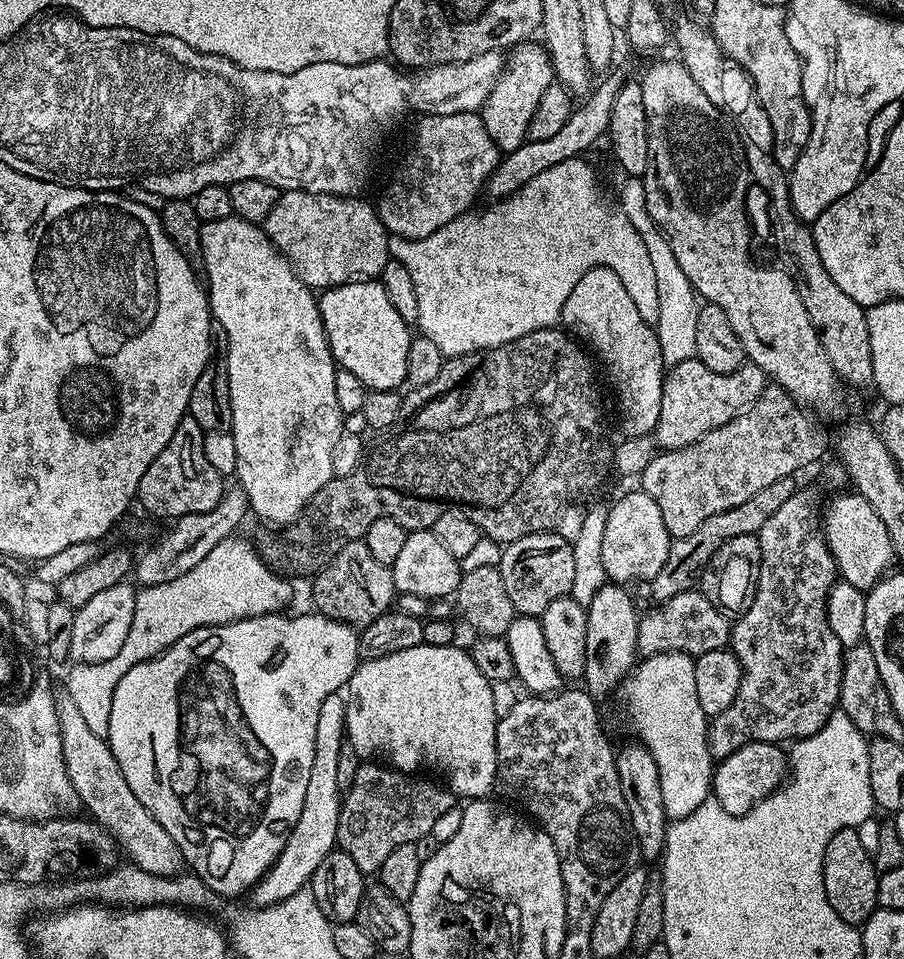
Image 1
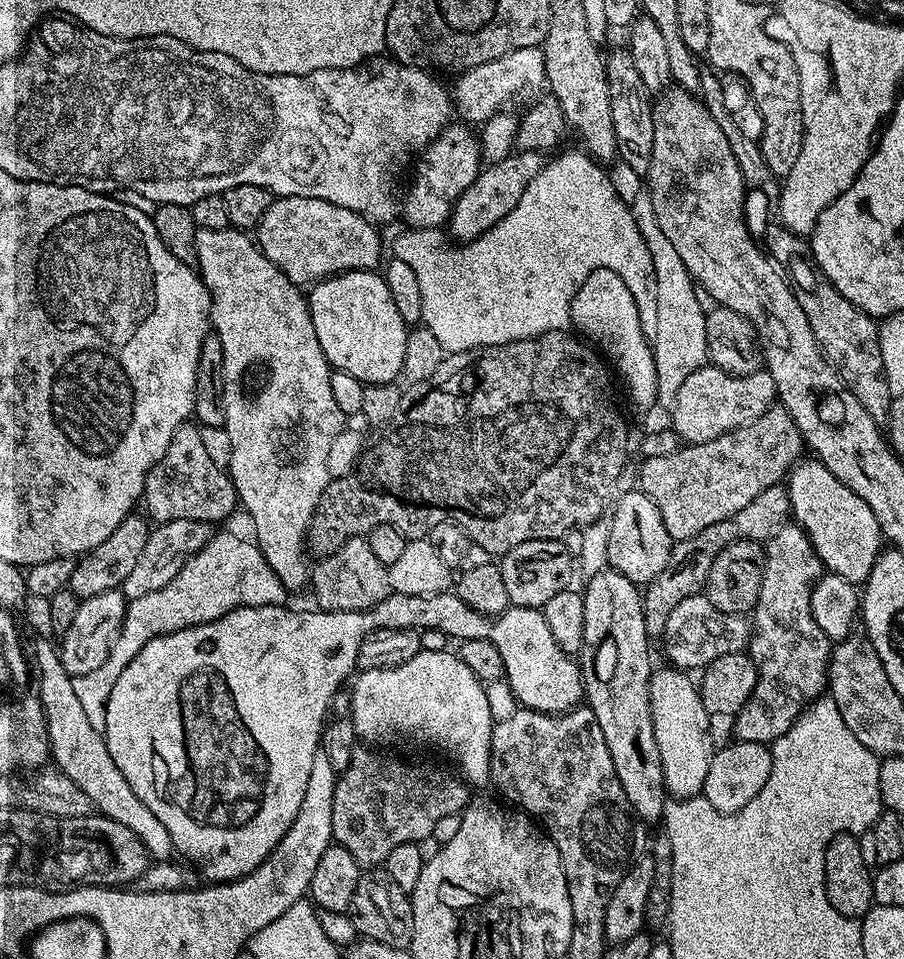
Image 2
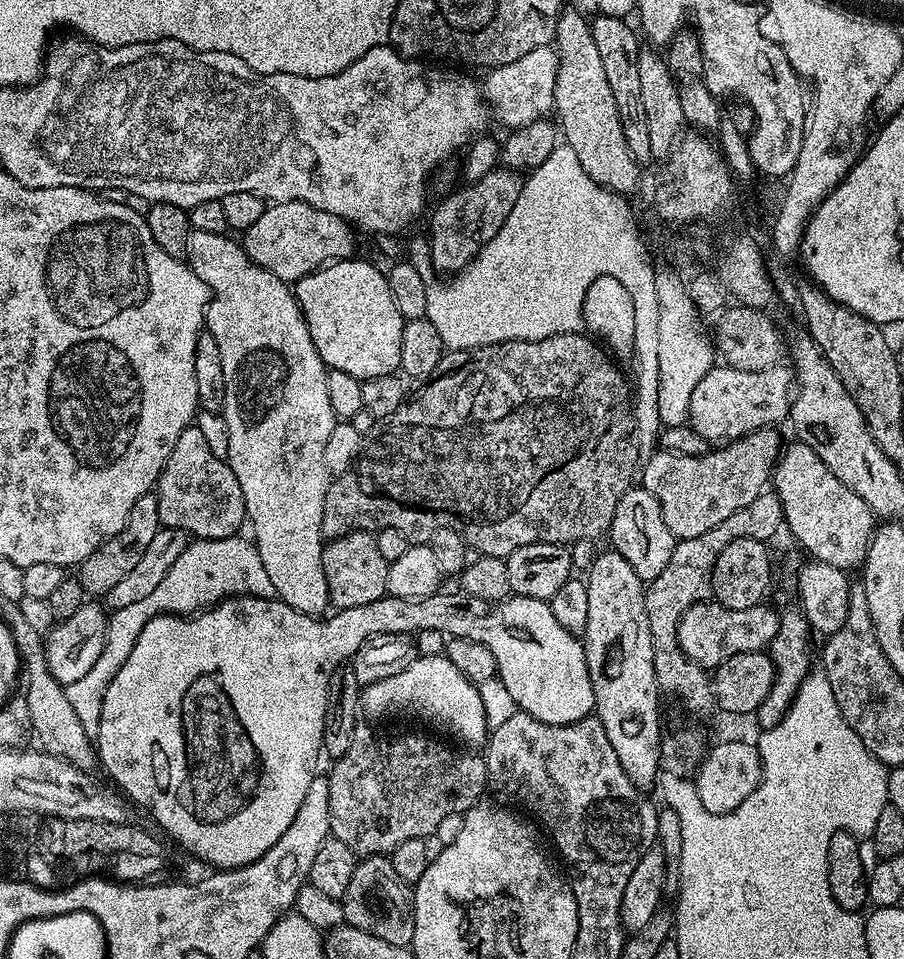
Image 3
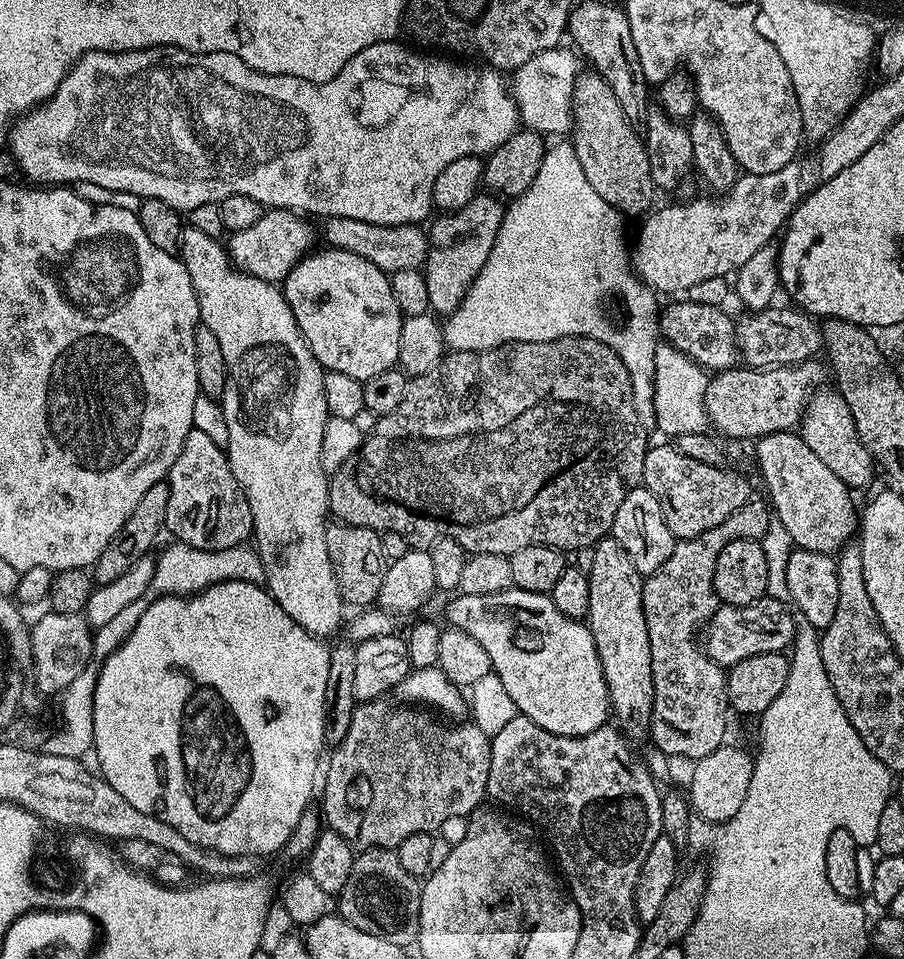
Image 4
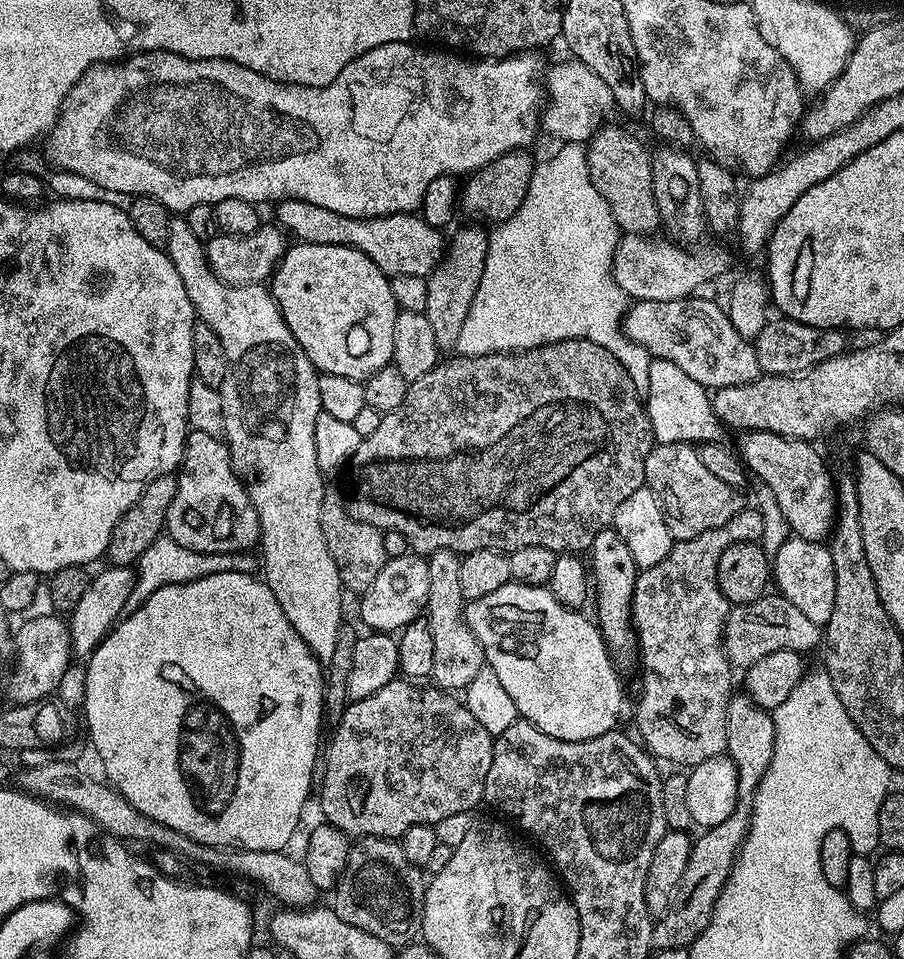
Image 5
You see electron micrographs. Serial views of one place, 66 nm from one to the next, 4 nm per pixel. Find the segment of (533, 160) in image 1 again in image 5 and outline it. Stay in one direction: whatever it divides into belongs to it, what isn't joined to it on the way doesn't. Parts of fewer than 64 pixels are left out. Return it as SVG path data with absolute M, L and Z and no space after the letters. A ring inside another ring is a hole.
M472 226L476 228L460 228L457 230L453 236L450 236L450 239L446 244L446 251L444 254L444 259L442 263L434 269L432 273L427 276L428 285L426 286L426 310L423 312L426 318L430 318L430 326L434 326L434 342L438 342L438 346L441 350L452 350L455 349L456 343L458 342L458 330L462 330L462 322L466 322L466 314L470 314L470 302L474 302L474 294L478 294L478 282L482 278L482 270L486 266L486 254L488 253L488 237L489 233L487 231L483 232L483 227Z

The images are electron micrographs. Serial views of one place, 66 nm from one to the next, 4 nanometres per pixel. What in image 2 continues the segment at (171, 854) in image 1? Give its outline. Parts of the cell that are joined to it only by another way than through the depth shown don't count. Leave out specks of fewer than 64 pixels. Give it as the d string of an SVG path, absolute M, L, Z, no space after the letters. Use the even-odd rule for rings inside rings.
M36 638L33 641L32 648L30 644L30 656L35 663L36 660L40 663L38 699L44 711L51 763L64 772L66 778L70 778L70 782L74 782L74 786L78 786L82 794L86 794L86 798L90 798L93 809L99 815L114 822L122 822L126 830L132 830L142 846L146 846L153 861L169 859L174 849L166 826L162 826L162 822L158 822L158 818L154 818L154 814L146 810L142 798L138 798L138 794L130 790L130 782L122 778L122 770L114 766L114 758L110 758L110 750L102 733L90 726L82 705L78 703L78 694L74 694L72 685L73 677L62 666L57 645L51 644L53 641L48 638Z

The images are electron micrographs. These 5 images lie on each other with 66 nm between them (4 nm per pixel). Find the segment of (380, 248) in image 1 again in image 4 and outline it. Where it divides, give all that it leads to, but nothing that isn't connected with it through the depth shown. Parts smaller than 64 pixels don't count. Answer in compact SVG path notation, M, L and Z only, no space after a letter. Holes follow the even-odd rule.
M269 208L261 211L258 222L246 230L238 230L227 237L228 257L239 272L250 274L254 278L283 282L298 261L313 251L318 236L312 233L301 213L287 208Z

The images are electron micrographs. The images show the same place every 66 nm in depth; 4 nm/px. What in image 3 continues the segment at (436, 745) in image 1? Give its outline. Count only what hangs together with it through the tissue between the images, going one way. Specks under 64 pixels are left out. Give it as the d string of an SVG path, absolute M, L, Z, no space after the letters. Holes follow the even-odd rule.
M444 654L417 655L416 660L410 662L406 670L394 674L394 678L382 678L382 682L367 685L360 694L360 710L365 717L392 716L395 712L405 712L408 716L433 720L453 736L453 741L461 740L464 746L483 745L490 735L479 687L467 680Z

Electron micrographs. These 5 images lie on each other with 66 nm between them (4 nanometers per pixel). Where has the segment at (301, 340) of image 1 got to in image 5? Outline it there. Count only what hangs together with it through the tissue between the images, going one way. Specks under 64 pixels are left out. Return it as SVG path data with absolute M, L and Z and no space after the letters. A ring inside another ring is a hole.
M176 214L172 217L166 251L170 262L174 262L174 270L178 270L178 278L182 278L182 286L186 286L186 294L196 308L199 323L208 324L210 330L214 330L214 334L218 334L218 338L222 338L222 347L226 350L228 373L223 386L219 389L222 398L222 414L226 414L226 430L223 439L227 443L228 453L232 456L232 469L240 477L244 487L248 489L248 497L258 514L260 523L258 553L260 552L261 558L264 559L262 579L270 586L270 590L274 590L274 598L278 598L278 606L282 606L282 614L286 614L286 618L290 618L290 626L294 626L294 630L298 630L298 638L302 638L302 642L306 642L306 646L310 646L312 653L321 662L326 662L330 658L334 658L334 645L338 643L338 634L342 627L342 621L340 621L342 585L338 566L334 566L334 558L326 546L326 538L322 538L322 498L326 491L326 485L324 485L326 476L321 472L318 462L314 458L314 422L318 422L318 414L321 412L316 367L310 362L310 358L306 358L306 354L302 350L302 346L298 346L294 334L290 334L290 326L286 326L271 291L264 284L228 284L225 280L220 279L208 265L205 245L198 238L194 238L194 234L190 234L190 226L184 220L183 215Z

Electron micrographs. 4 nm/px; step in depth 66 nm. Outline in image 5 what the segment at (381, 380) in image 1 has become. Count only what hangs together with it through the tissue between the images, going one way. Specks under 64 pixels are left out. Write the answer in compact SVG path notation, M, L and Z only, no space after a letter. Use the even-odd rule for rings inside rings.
M296 242L289 247L280 265L270 277L270 291L280 308L290 334L302 346L306 358L316 367L317 373L342 374L361 382L374 370L392 363L394 350L394 322L397 307L392 293L392 282L362 250L350 246L322 246Z

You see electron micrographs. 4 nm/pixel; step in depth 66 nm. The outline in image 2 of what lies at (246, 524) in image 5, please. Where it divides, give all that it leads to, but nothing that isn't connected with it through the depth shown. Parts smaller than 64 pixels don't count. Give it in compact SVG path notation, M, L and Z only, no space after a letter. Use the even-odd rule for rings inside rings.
M195 423L183 424L176 431L166 454L162 454L162 458L149 470L142 504L148 507L147 515L156 524L175 520L201 520L215 525L216 520L226 519L238 508L232 477L225 469L214 466L214 461L207 456L200 428Z

